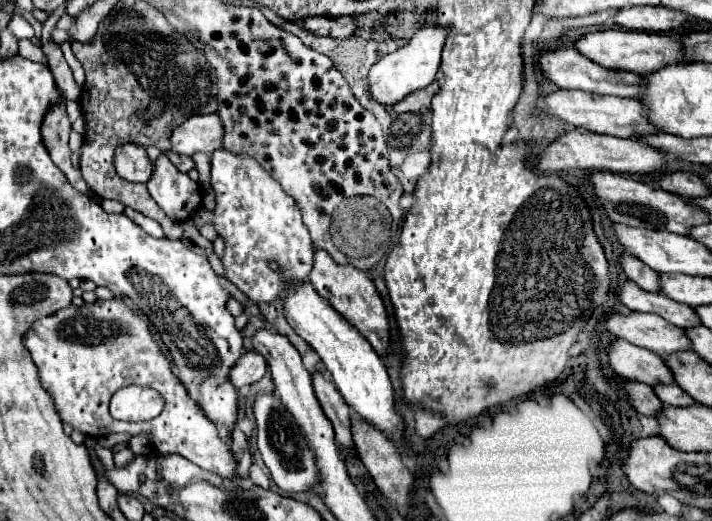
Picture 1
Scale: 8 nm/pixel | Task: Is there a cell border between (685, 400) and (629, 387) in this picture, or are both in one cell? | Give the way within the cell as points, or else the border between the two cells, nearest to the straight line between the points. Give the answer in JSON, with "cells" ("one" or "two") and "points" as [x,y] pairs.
{"cells":"two","points":[[651,387],[653,393],[655,394],[655,397],[658,397],[659,401],[663,402],[663,405]]}

